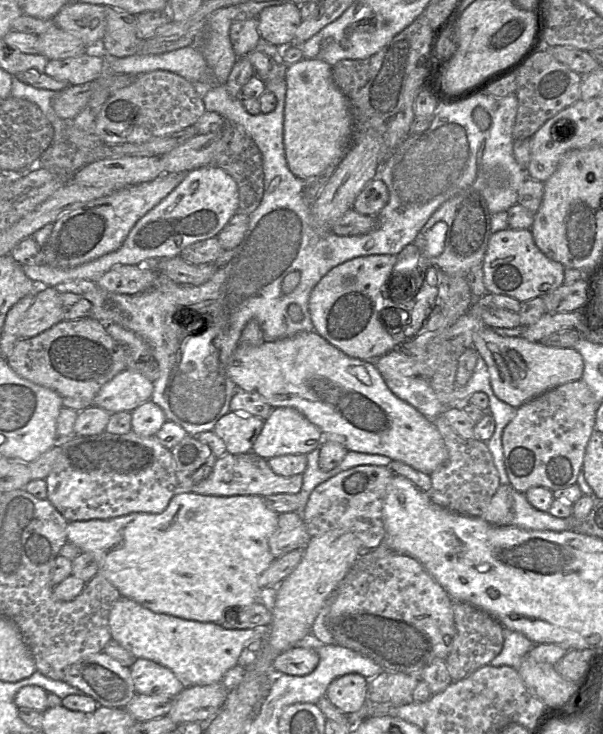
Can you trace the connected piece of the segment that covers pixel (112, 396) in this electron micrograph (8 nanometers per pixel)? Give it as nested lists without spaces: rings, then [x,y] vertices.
[[[126,369],[102,386],[93,400],[93,406],[111,413],[131,412],[150,400],[152,392],[153,382],[139,371]]]

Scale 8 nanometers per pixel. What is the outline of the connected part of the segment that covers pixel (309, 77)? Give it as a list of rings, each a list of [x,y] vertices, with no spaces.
[[[303,58],[301,61],[288,66],[286,71],[286,99],[284,111],[284,149],[288,167],[291,170],[291,172],[301,180],[306,180],[310,177],[317,176],[323,173],[329,167],[337,167],[344,155],[346,154],[346,152],[348,151],[348,147],[351,141],[351,134],[352,116],[349,101],[334,81],[332,66],[323,60],[316,58]]]

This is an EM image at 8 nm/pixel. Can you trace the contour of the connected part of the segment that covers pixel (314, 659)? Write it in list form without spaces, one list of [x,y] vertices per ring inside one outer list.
[[[295,646],[283,653],[281,653],[273,662],[273,670],[275,672],[274,678],[276,674],[287,674],[287,675],[294,675],[294,676],[305,676],[310,674],[315,670],[319,663],[319,655],[317,651],[312,648],[311,646]]]

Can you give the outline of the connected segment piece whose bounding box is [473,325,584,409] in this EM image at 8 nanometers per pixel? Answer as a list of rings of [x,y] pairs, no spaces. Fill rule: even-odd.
[[[487,325],[474,333],[473,347],[487,364],[494,394],[517,409],[549,390],[580,380],[584,371],[583,358],[573,348],[545,346],[521,336],[503,337]]]

